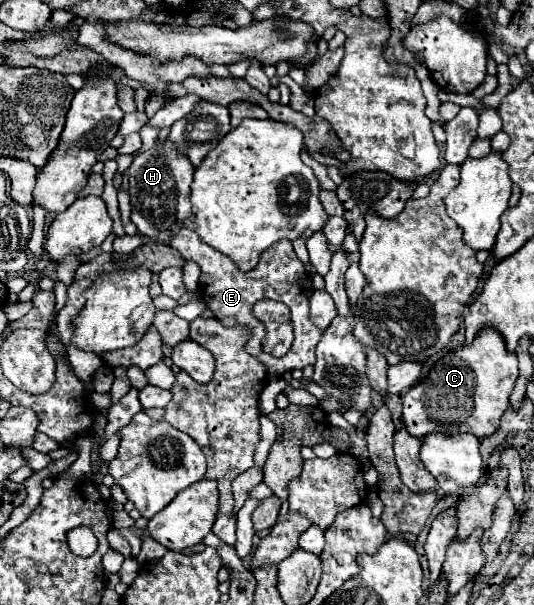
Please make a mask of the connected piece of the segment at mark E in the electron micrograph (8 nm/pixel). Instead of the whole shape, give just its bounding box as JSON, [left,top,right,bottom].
[171,227,323,375]

